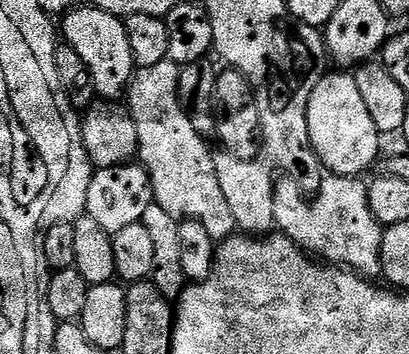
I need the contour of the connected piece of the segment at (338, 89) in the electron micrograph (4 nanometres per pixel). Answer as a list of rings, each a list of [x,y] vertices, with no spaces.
[[[321,74],[314,93],[310,93],[308,106],[308,132],[315,158],[325,167],[325,172],[333,176],[363,176],[376,163],[380,155],[382,136],[376,127],[366,101],[362,101],[360,87],[356,84],[355,74]]]

